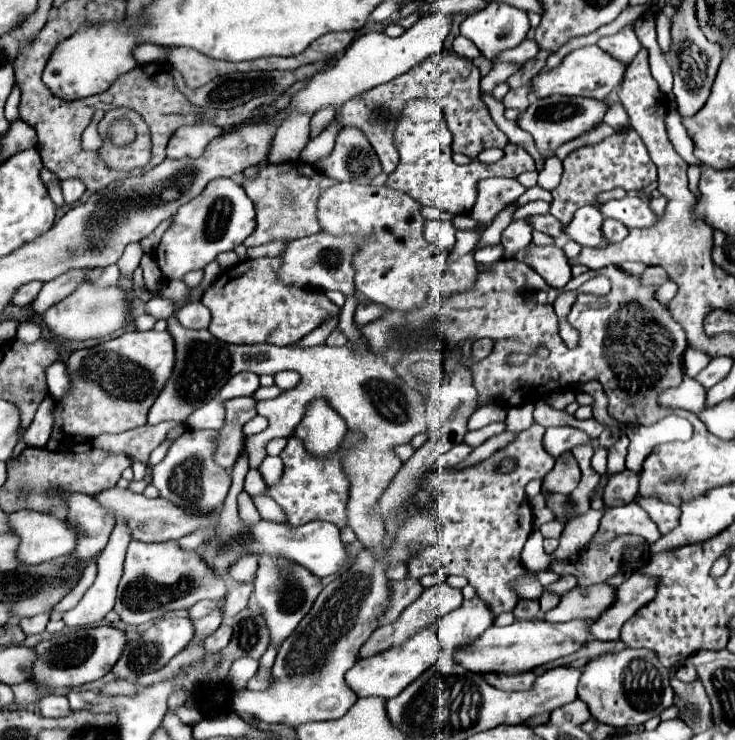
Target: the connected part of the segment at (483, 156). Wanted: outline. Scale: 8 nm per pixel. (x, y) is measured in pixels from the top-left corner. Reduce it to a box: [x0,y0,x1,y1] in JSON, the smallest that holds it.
[477,149,503,163]

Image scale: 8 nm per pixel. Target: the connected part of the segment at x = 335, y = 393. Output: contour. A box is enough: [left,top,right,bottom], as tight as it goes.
[149,313,427,559]

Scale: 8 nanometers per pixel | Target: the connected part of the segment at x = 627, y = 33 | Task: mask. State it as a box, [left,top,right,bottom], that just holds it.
[597,25,641,65]

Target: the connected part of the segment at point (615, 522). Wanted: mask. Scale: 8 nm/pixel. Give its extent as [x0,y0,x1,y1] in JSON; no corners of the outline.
[595,501,659,545]

